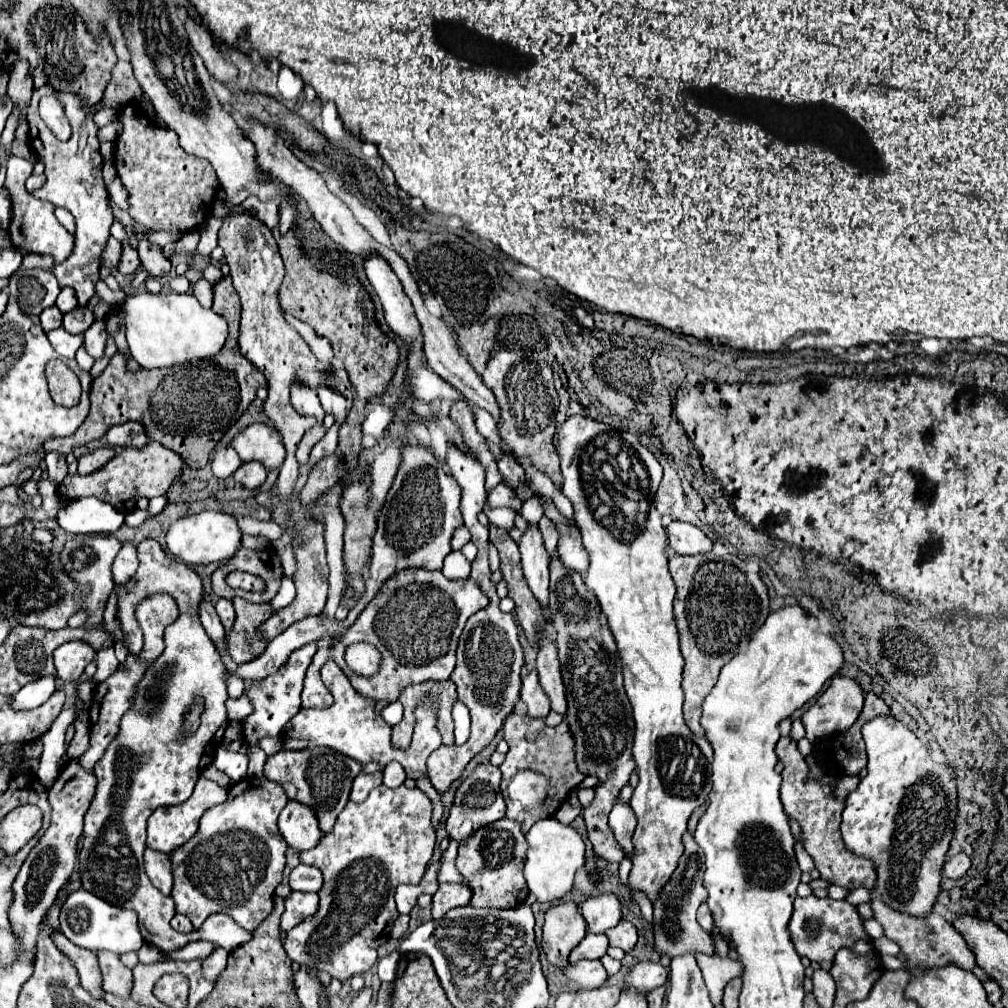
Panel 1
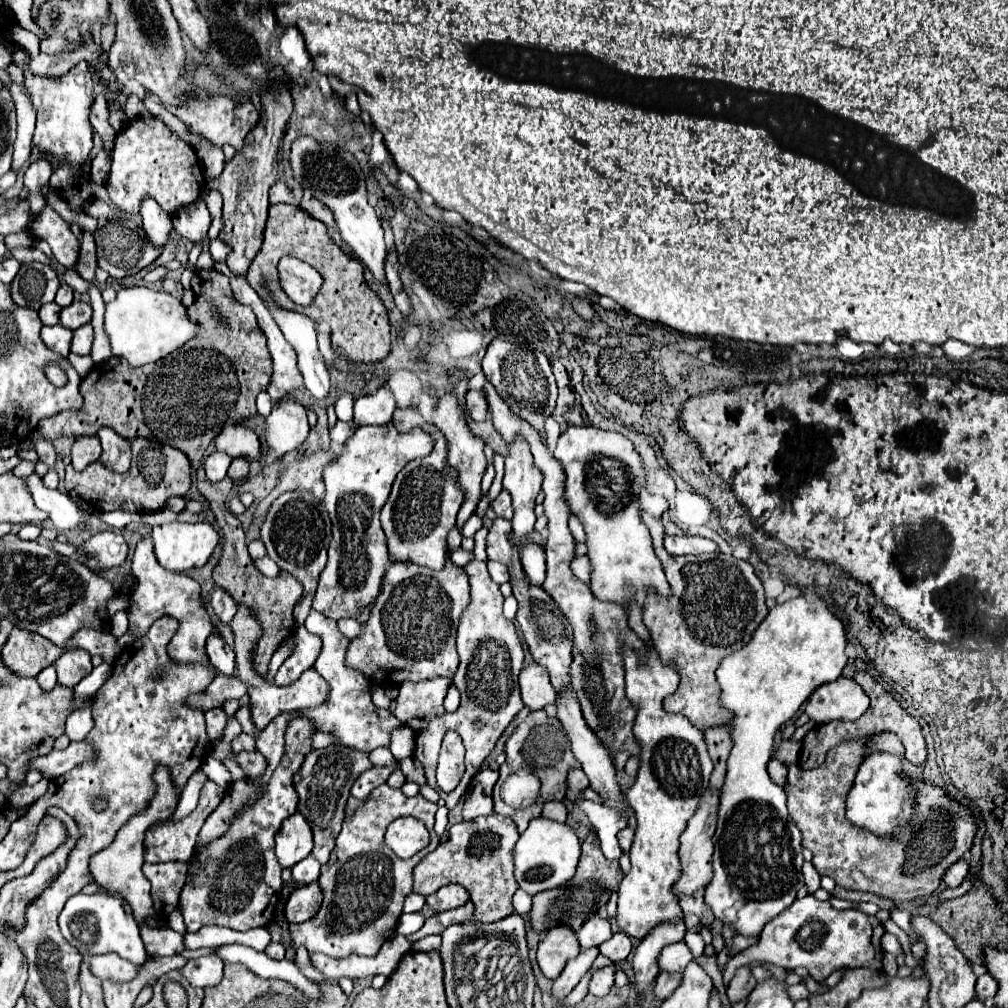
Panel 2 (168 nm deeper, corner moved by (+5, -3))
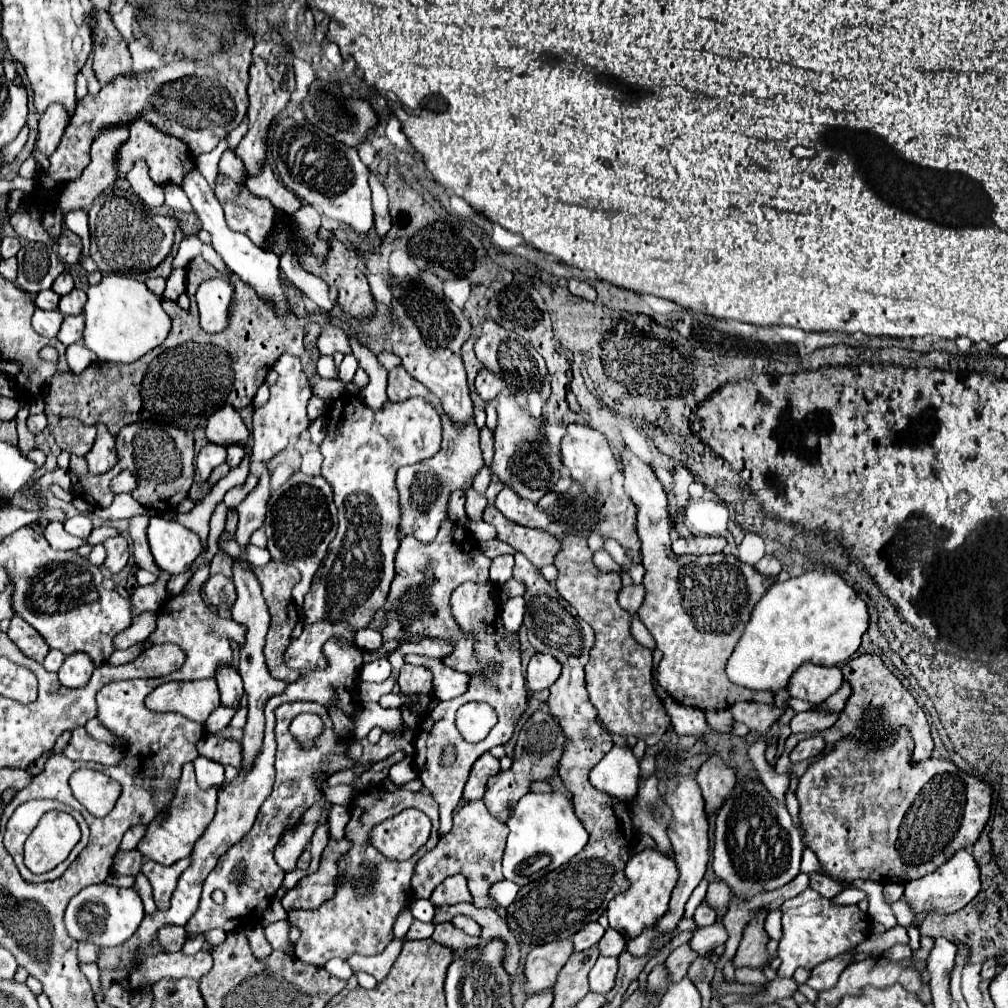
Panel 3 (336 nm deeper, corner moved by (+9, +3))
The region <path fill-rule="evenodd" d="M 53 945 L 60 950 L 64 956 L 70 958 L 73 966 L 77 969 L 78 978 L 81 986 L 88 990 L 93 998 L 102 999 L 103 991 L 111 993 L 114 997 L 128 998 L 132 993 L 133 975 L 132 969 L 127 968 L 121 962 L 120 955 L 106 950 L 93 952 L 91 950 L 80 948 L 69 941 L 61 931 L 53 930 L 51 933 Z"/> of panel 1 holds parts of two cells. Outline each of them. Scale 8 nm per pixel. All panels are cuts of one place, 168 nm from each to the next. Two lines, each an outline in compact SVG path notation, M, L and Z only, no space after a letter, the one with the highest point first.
M53 930L51 933L53 945L60 950L64 956L70 958L73 966L77 969L81 986L88 990L93 998L102 999L102 973L98 963L96 952L80 948L69 941L61 931Z
M106 950L96 951L102 973L102 988L114 997L128 998L132 993L132 969L121 962L120 955Z

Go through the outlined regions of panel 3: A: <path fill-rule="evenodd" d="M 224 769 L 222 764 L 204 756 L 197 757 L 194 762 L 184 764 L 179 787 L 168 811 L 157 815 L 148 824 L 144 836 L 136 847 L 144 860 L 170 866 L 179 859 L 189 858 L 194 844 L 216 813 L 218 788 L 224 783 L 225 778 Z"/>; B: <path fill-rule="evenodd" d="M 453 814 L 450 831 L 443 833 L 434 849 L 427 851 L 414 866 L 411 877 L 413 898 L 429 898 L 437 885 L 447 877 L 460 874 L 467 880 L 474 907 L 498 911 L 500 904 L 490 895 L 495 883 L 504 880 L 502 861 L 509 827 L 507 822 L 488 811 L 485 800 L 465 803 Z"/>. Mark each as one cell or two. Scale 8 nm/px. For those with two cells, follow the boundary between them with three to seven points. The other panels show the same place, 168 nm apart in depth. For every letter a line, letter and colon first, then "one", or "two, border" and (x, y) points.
A: two, border (193, 762), (194, 774), (198, 785), (200, 787), (215, 786), (217, 788)
B: one

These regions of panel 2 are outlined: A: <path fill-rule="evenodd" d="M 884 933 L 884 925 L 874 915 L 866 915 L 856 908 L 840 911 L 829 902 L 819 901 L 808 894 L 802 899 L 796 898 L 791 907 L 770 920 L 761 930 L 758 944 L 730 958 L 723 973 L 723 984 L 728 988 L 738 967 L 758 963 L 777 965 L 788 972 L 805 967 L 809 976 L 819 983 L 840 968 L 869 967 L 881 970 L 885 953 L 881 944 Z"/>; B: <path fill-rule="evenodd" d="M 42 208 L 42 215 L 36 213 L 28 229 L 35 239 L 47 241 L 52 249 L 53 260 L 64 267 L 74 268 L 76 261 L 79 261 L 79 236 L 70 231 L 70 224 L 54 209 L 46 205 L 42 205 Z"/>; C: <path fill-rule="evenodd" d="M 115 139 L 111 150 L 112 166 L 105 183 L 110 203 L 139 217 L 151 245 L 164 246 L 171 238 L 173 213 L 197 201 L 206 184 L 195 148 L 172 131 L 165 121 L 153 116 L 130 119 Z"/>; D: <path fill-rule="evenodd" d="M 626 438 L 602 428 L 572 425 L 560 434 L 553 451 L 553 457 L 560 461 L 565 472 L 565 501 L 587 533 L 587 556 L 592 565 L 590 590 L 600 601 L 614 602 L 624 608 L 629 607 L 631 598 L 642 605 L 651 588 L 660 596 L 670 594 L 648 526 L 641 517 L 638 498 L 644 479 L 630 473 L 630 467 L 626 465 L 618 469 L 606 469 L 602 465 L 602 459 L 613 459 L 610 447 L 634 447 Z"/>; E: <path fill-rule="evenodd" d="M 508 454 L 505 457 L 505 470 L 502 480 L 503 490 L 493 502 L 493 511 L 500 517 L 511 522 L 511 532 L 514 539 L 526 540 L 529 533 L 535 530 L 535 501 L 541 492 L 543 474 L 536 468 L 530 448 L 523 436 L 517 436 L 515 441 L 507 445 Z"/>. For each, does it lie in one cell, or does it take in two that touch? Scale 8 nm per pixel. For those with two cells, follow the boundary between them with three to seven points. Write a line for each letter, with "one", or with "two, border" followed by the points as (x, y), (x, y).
A: one
B: one
C: two, border (138, 215), (139, 204), (148, 195), (170, 216)
D: one
E: two, border (503, 490), (506, 489), (511, 497), (513, 510), (511, 521)

